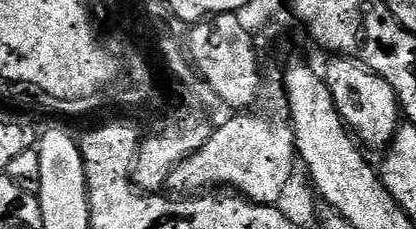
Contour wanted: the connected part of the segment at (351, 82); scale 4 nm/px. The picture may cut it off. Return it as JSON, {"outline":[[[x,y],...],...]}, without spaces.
{"outline":[[[338,54],[327,62],[324,79],[340,118],[363,149],[385,150],[393,145],[400,127],[400,109],[392,86],[380,74],[368,70],[352,56]]]}

